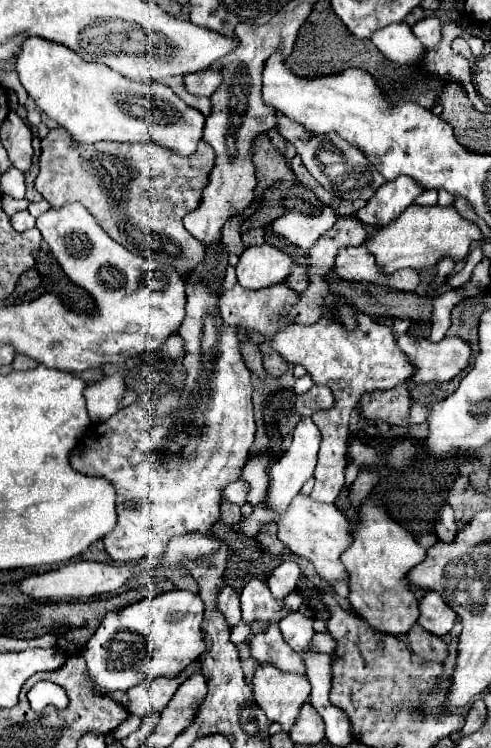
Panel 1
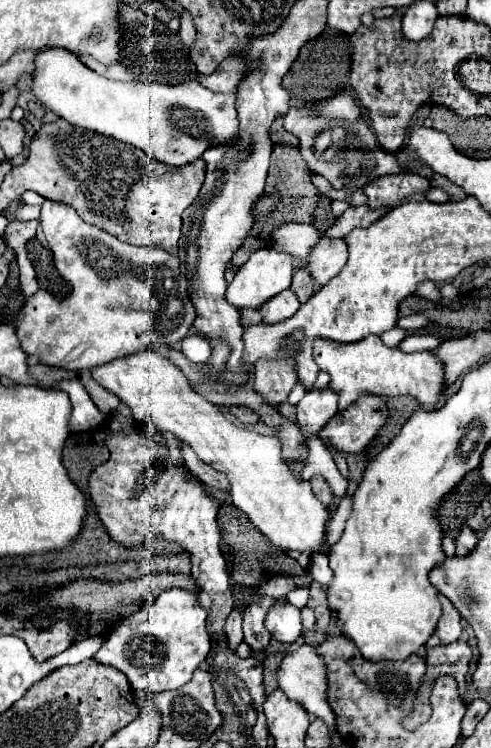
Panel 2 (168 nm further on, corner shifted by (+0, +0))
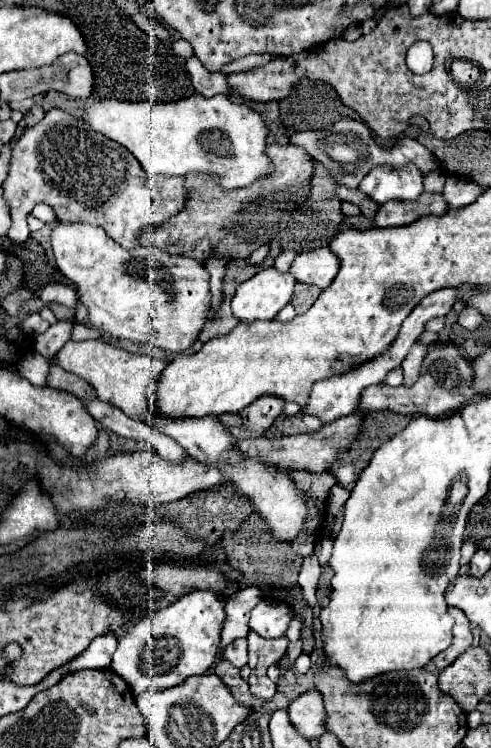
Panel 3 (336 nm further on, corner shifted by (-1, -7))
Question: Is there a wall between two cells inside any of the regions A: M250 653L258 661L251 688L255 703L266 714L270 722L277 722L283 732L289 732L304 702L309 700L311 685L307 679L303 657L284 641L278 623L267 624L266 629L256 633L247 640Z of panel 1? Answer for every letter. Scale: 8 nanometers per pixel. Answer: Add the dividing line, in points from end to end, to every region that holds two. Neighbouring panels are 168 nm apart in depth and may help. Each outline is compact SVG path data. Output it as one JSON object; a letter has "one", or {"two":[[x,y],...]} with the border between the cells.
{"A":{"two":[[258,662],[267,662],[282,670],[304,674]]}}

